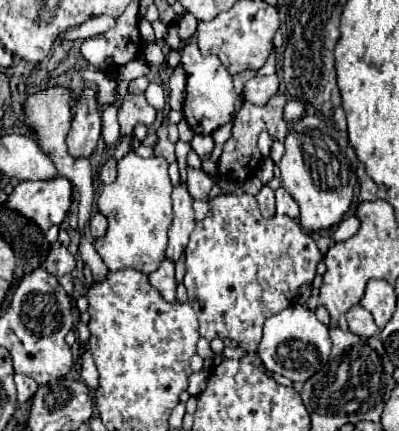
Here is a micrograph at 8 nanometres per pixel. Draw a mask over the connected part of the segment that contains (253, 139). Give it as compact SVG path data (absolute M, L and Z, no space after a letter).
M275 94L265 106L255 106L251 102L245 102L237 114L237 120L233 124L233 134L231 138L225 142L223 146L223 154L217 162L217 168L219 168L219 174L227 180L233 180L233 182L243 182L245 178L249 178L257 168L259 168L259 162L261 162L261 152L257 148L257 136L267 130L271 134L273 140L285 140L287 136L287 122L283 120L283 106L285 106L287 98L283 94Z

